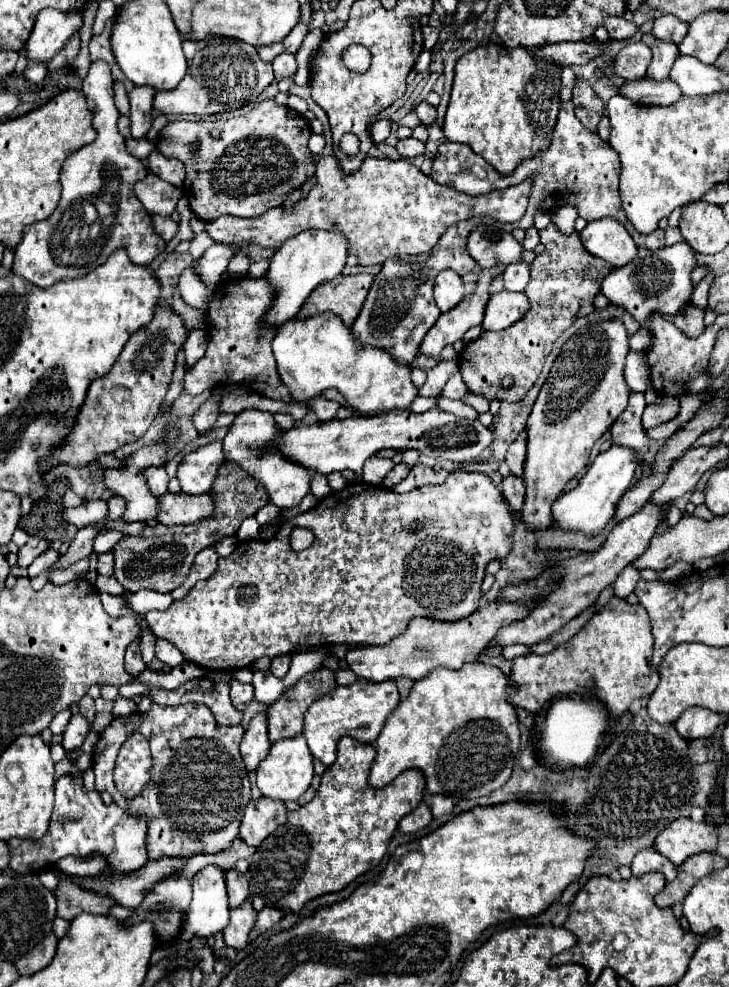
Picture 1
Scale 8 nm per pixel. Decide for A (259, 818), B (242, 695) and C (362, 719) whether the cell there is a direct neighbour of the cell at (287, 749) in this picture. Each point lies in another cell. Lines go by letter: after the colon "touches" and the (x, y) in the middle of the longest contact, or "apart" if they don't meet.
A: touches (273, 798)
B: apart
C: touches (307, 745)

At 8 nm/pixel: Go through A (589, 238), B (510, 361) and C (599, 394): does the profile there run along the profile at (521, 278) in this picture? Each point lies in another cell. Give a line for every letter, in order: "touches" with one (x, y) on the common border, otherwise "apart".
A: apart
B: touches (529, 279)
C: apart

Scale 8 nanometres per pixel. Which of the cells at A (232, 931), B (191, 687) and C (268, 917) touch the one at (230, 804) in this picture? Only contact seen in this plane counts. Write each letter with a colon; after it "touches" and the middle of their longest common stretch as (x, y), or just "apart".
A: apart
B: touches (201, 704)
C: apart

